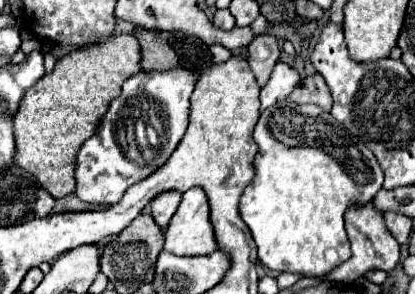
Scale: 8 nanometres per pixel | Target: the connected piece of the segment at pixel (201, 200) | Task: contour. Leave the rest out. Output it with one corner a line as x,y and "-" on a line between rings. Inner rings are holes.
193,187
183,193
183,201
165,231
165,249
175,255
207,255
219,249
203,189

